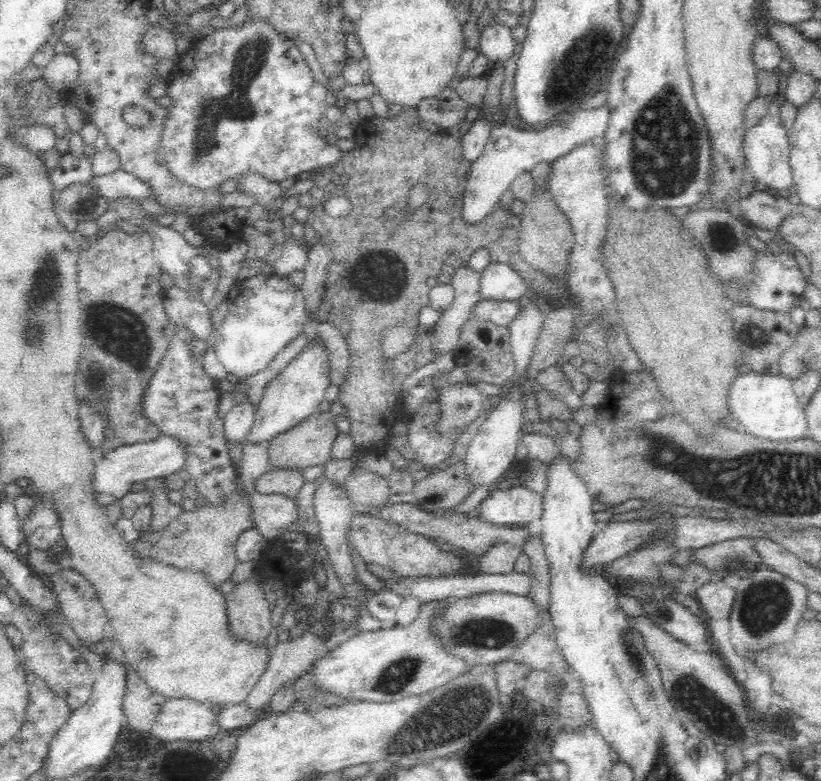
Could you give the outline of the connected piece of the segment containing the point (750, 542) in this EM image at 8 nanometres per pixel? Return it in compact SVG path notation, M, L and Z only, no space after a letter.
M736 535L690 550L692 564L706 569L713 580L723 580L728 575L734 575L739 580L752 578L764 565L757 538L752 536Z

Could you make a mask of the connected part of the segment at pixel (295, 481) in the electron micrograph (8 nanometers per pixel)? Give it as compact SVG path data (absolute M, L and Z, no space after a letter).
M286 466L284 468L271 468L260 475L255 482L254 489L262 494L276 494L283 492L286 496L295 496L304 484L302 468Z

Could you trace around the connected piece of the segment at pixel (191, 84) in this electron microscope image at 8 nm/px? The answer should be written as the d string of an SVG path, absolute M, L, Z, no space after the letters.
M250 11L244 24L222 26L222 28L215 28L207 36L202 37L200 35L198 40L191 43L186 52L181 54L164 82L168 84L165 96L170 98L170 106L164 108L164 122L162 122L160 134L156 136L156 142L152 144L152 158L156 161L157 168L164 168L165 172L168 173L168 177L172 177L172 180L176 181L177 184L206 192L218 187L220 183L232 178L234 174L244 172L244 170L257 170L267 174L268 178L280 182L286 178L292 178L292 176L297 178L300 172L316 171L317 168L336 166L349 153L349 150L344 150L336 144L328 144L324 136L320 136L318 122L319 119L324 117L329 92L324 84L316 82L306 58L300 53L298 46L292 41L290 35L278 30L277 26L271 22L271 19L263 17L262 14L251 14Z

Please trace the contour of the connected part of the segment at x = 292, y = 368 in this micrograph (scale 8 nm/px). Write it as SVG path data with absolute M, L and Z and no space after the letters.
M316 340L315 345L306 347L278 376L275 376L266 385L264 394L255 408L252 426L240 438L240 444L255 445L268 444L278 434L296 426L306 417L318 409L324 400L323 395L330 384L328 379L328 365L324 362L324 350Z

